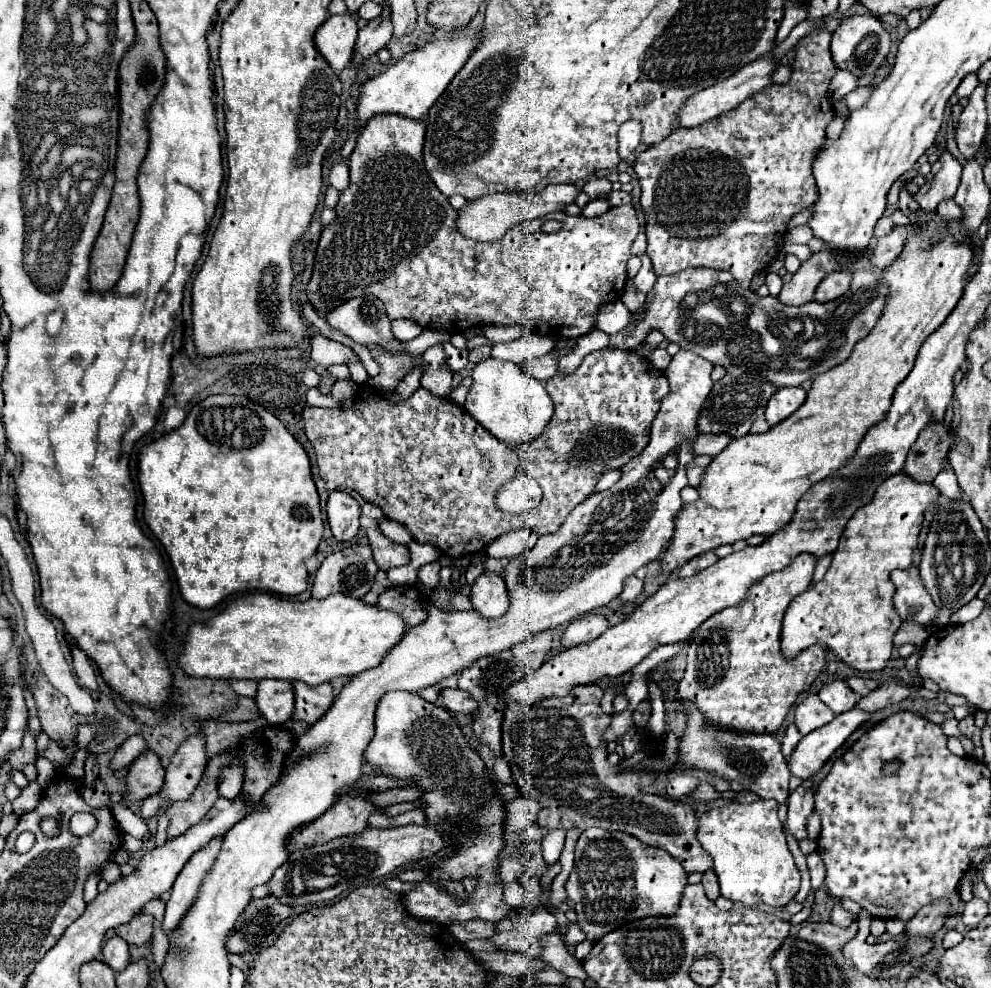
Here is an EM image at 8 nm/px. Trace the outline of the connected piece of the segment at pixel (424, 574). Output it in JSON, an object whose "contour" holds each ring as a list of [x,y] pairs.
{"contour":[[[435,560],[435,562],[427,564],[427,566],[421,566],[419,568],[419,582],[423,582],[429,588],[435,588],[439,584],[439,570],[441,570],[439,560]]]}

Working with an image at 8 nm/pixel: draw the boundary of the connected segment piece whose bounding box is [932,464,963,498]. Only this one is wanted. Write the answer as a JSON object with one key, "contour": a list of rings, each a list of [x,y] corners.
{"contour":[[[949,464],[943,472],[939,472],[932,484],[939,490],[941,496],[947,496],[947,498],[961,498],[963,496],[959,490],[959,484],[957,484],[957,478],[955,478],[953,470],[949,468]]]}

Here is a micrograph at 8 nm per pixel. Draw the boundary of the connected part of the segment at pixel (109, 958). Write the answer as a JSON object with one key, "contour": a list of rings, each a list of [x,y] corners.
{"contour":[[[113,936],[105,942],[103,946],[103,962],[113,968],[115,972],[121,972],[129,966],[129,944],[119,938],[119,936]]]}

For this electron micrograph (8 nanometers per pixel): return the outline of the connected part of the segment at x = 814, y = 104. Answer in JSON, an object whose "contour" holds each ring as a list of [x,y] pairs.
{"contour":[[[811,30],[795,46],[791,78],[787,84],[771,82],[765,90],[747,98],[743,106],[723,114],[723,118],[705,122],[695,130],[669,134],[665,140],[649,146],[637,156],[635,174],[643,190],[641,208],[647,220],[647,256],[651,258],[657,276],[693,266],[723,268],[729,270],[745,290],[749,290],[753,276],[765,270],[777,256],[791,214],[811,208],[811,202],[815,202],[811,158],[815,158],[815,150],[823,144],[825,126],[835,116],[831,100],[827,98],[827,86],[837,72],[829,52],[829,42],[829,30]]]}

